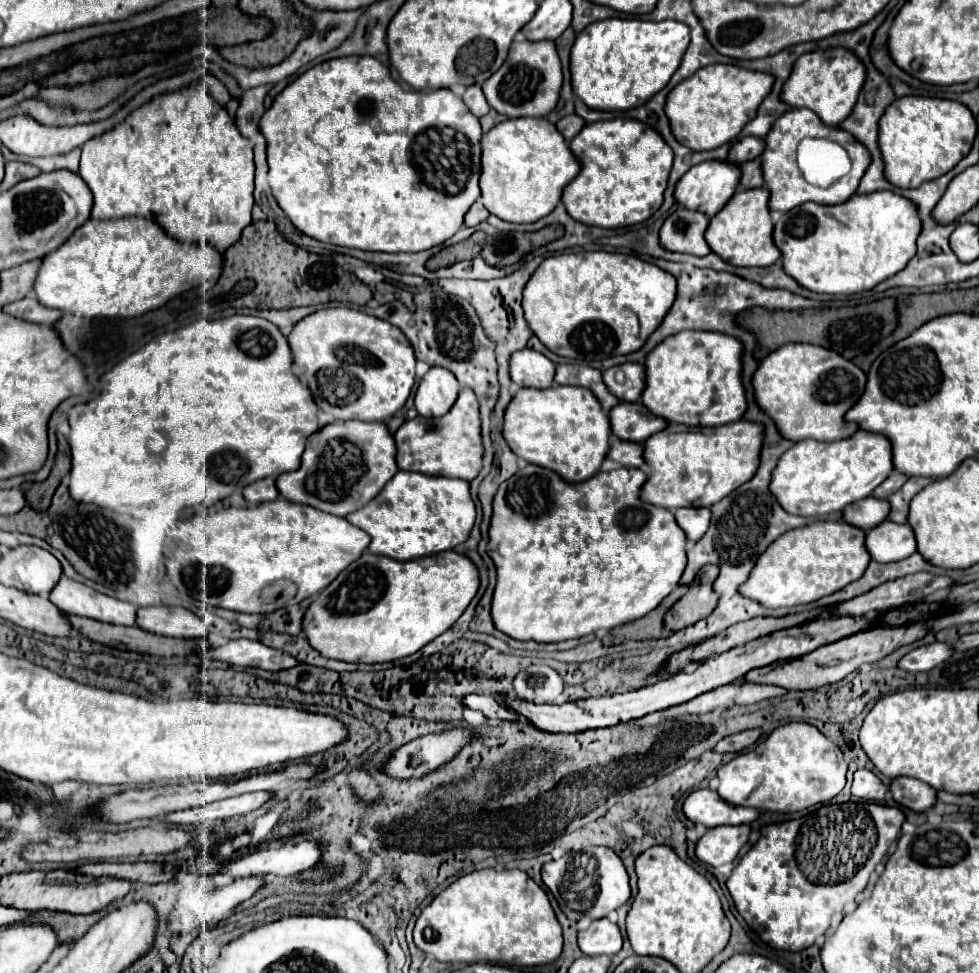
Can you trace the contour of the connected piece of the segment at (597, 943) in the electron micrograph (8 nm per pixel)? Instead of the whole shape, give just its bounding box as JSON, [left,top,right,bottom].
[579,917,621,955]

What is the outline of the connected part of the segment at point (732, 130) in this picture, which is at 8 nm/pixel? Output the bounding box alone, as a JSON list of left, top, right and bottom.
[665,63,773,151]

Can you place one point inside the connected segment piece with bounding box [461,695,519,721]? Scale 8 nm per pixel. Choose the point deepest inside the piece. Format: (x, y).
(492, 709)

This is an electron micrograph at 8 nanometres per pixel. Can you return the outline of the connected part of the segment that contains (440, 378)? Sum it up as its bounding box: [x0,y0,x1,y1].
[415,365,459,417]

